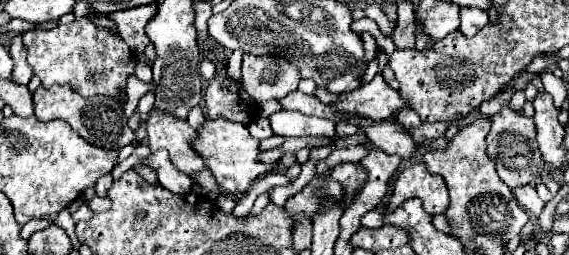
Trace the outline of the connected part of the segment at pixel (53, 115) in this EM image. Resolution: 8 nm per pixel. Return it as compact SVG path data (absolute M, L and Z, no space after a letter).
M52 85L50 89L38 87L32 93L34 99L34 115L38 117L38 121L54 121L54 119L62 119L66 121L82 139L86 139L88 143L96 145L96 147L104 147L104 149L122 149L124 145L134 143L134 133L128 127L128 119L124 115L124 107L120 101L104 97L104 95L94 95L94 97L82 97L76 91L72 91L70 87L64 85Z

